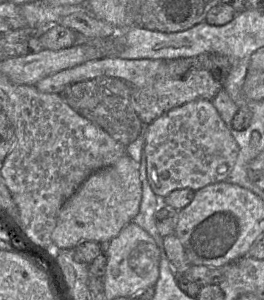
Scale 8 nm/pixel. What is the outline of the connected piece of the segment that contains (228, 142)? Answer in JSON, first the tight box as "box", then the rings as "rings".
{"box":[143,99,239,198],"rings":[[[206,99],[194,100],[169,110],[165,114],[155,119],[152,123],[145,126],[144,134],[145,134],[145,141],[144,141],[143,154],[146,160],[147,179],[154,193],[160,198],[164,198],[170,192],[177,189],[190,188],[193,191],[197,191],[198,189],[205,187],[209,184],[226,181],[234,167],[239,152],[239,147],[235,139],[232,137],[229,129],[223,122],[222,118],[220,117],[219,113],[213,106],[212,102]]]}

